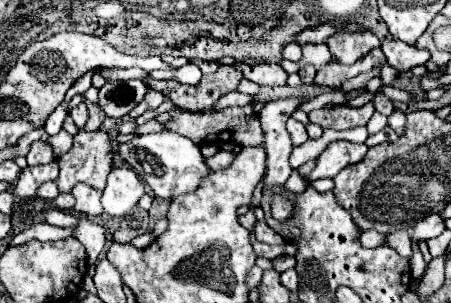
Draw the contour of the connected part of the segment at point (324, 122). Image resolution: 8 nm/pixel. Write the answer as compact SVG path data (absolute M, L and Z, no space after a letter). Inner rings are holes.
M368 102L360 108L348 108L348 106L334 106L332 110L320 108L308 114L310 122L316 122L322 128L334 128L334 130L348 130L354 126L366 126L370 116L374 114L374 104Z

